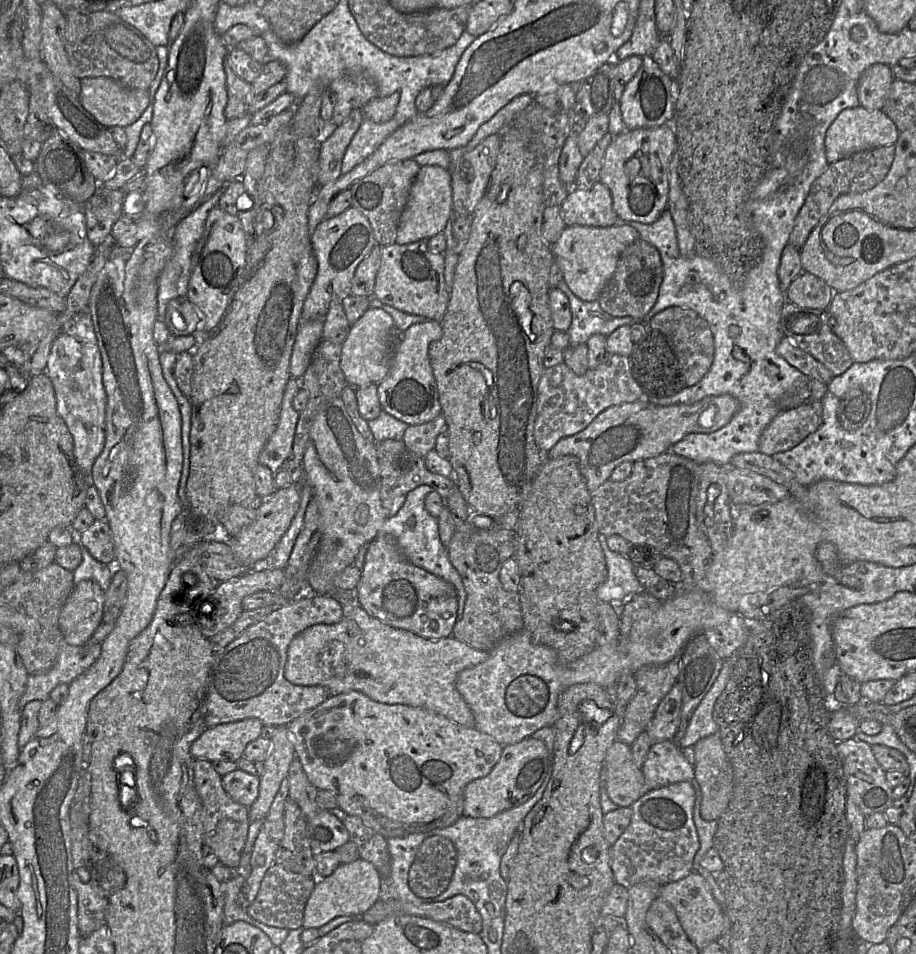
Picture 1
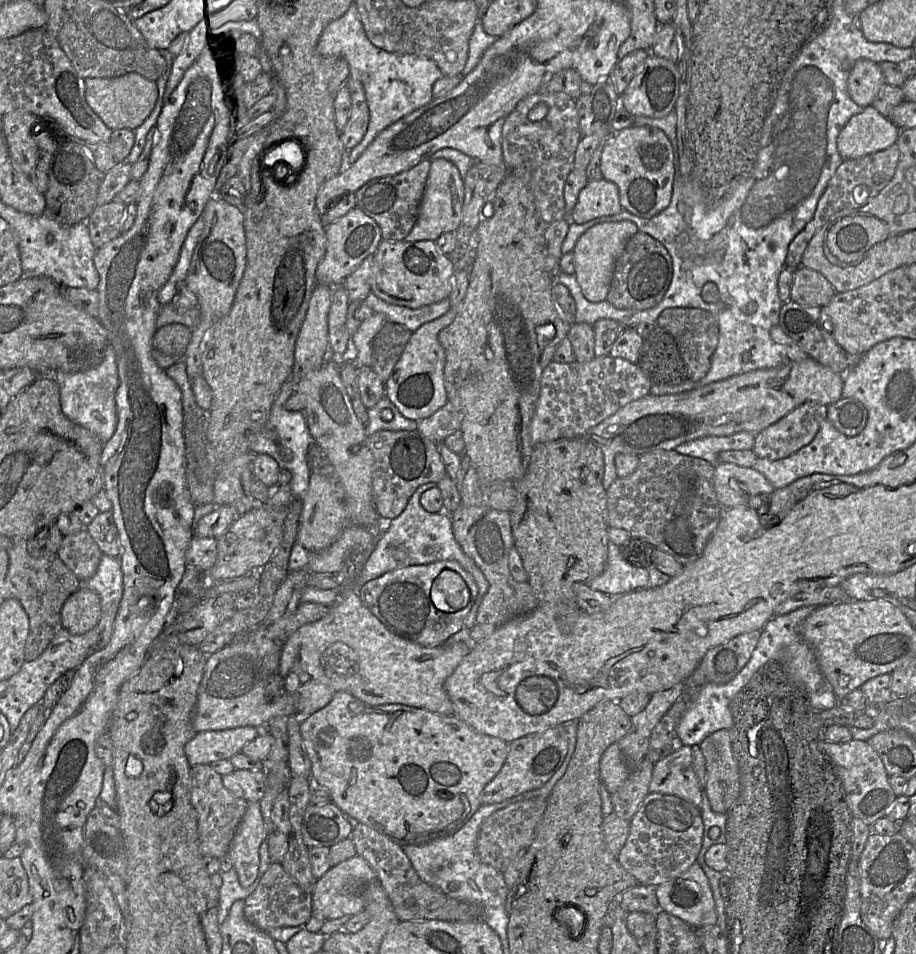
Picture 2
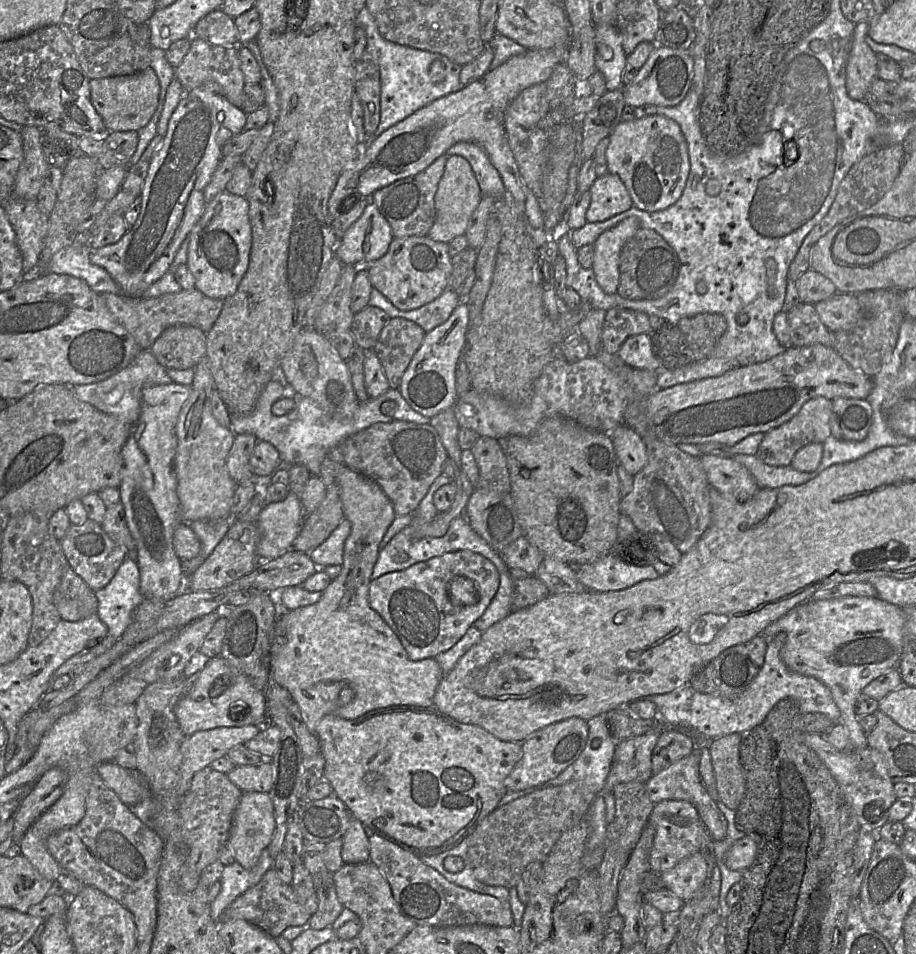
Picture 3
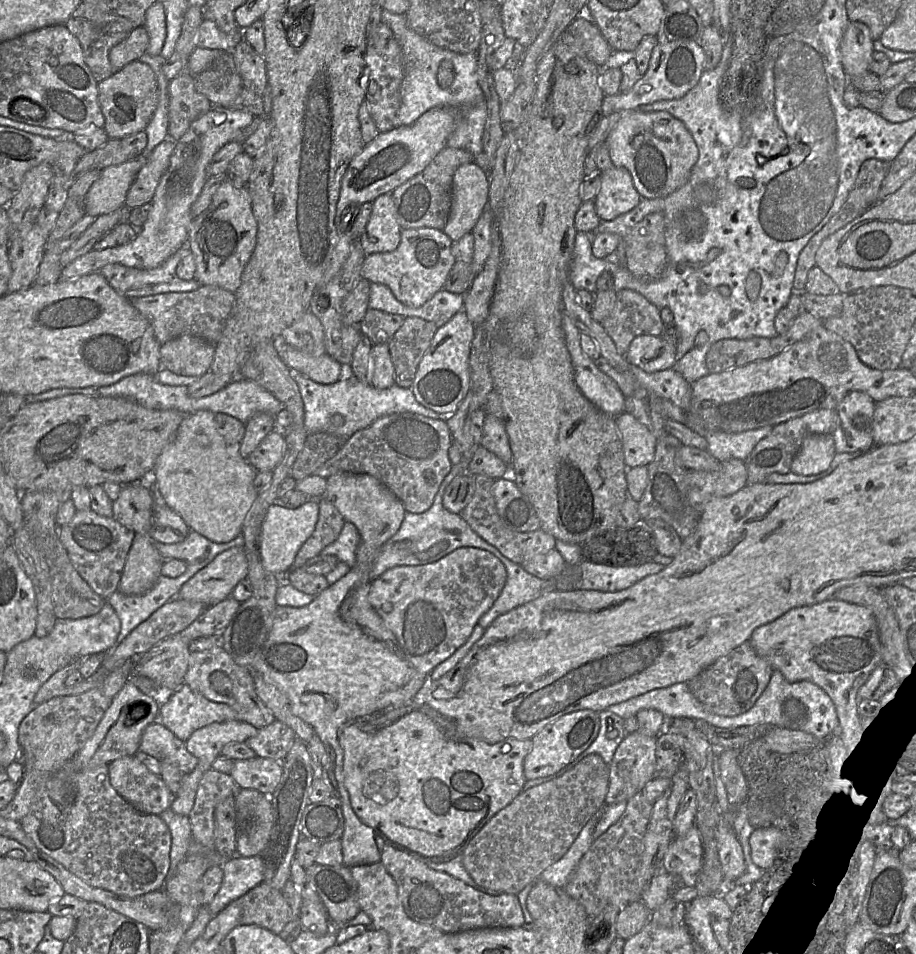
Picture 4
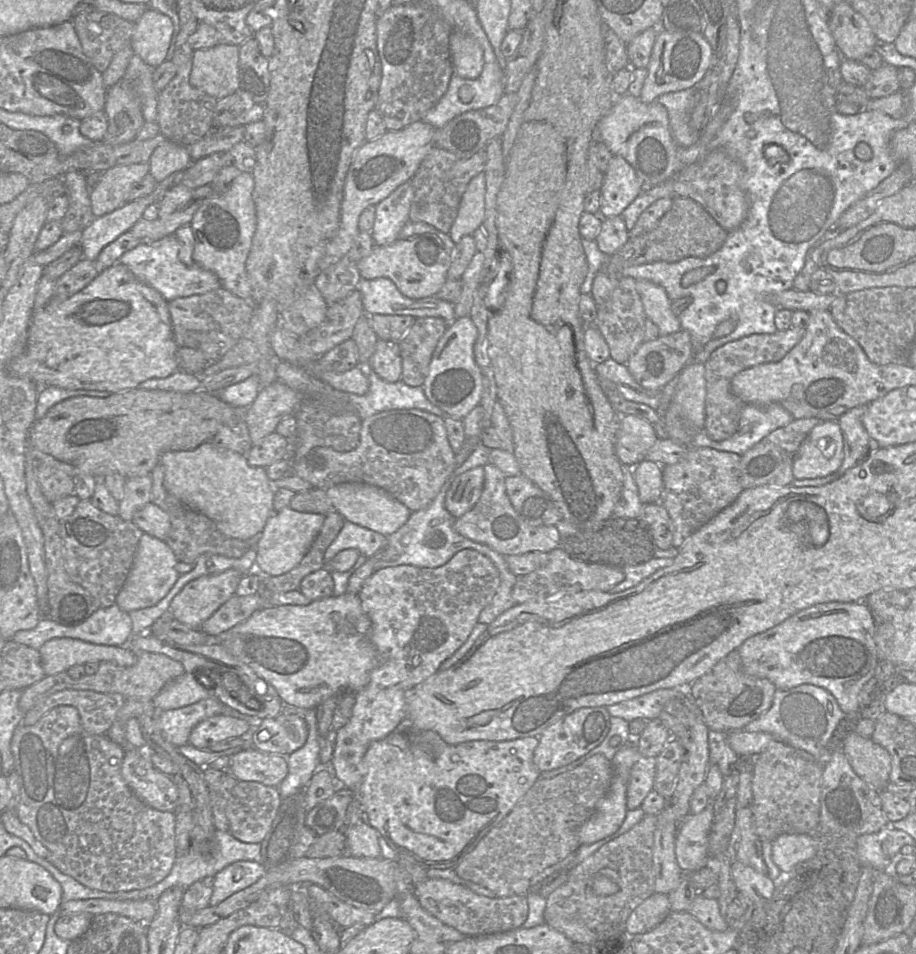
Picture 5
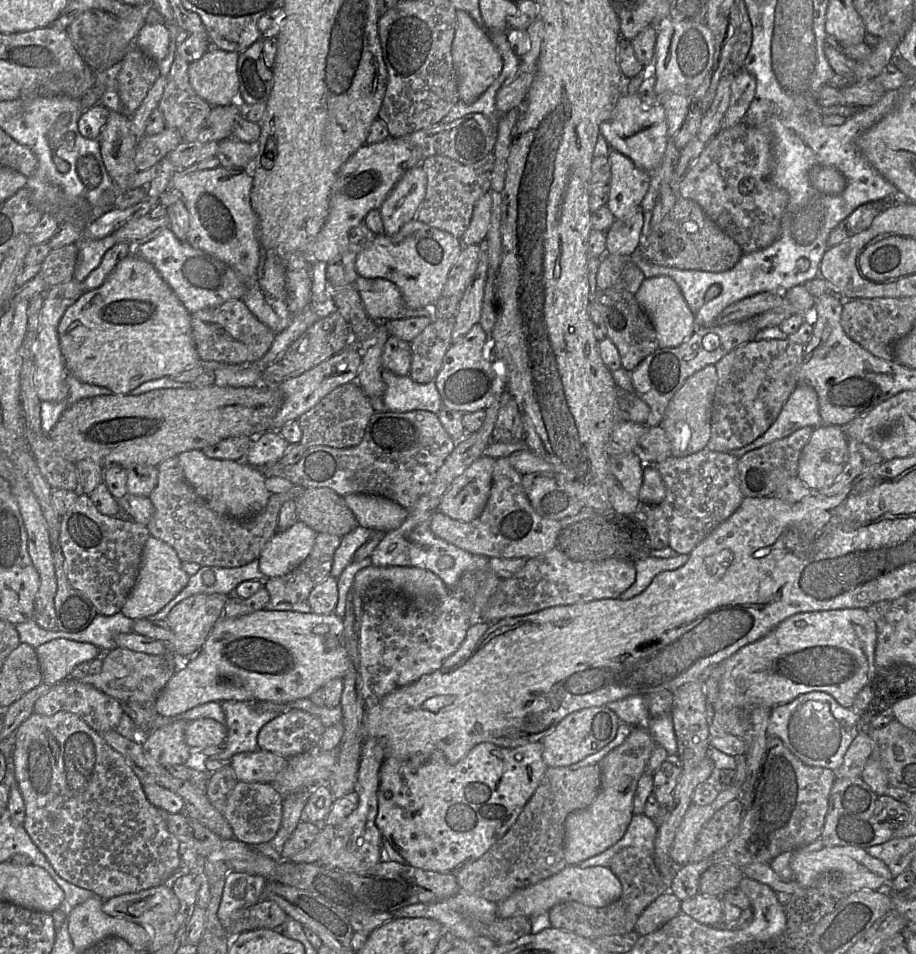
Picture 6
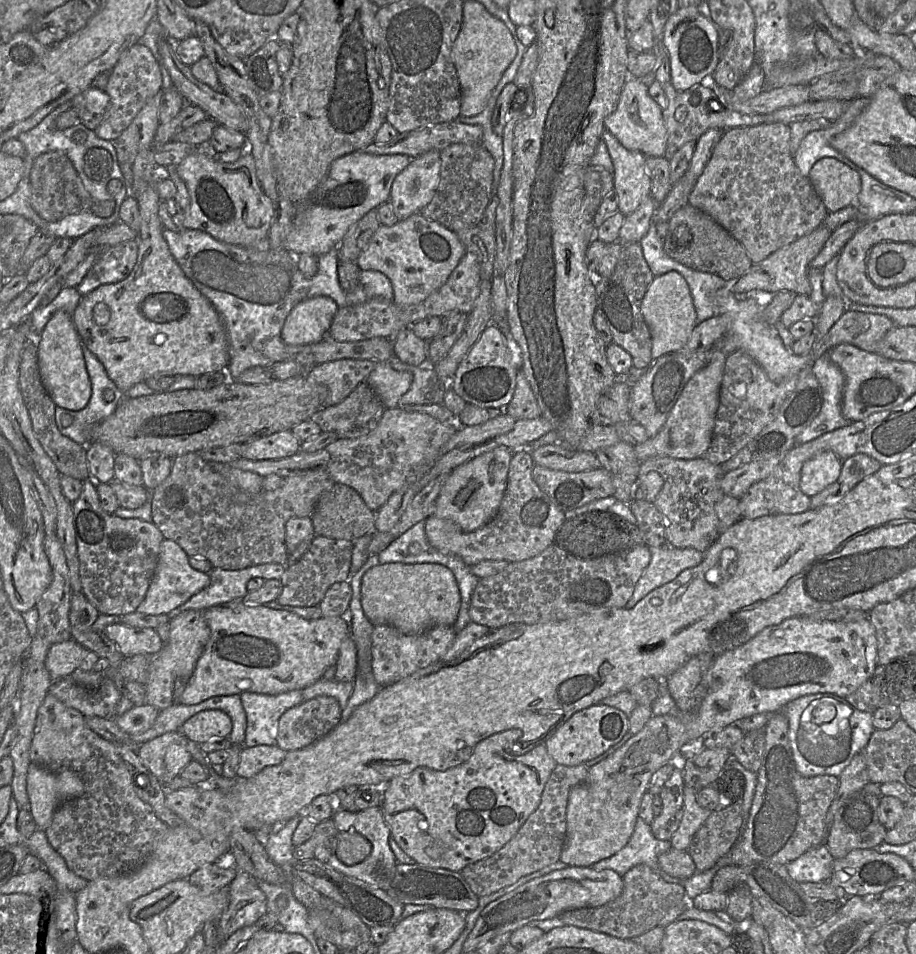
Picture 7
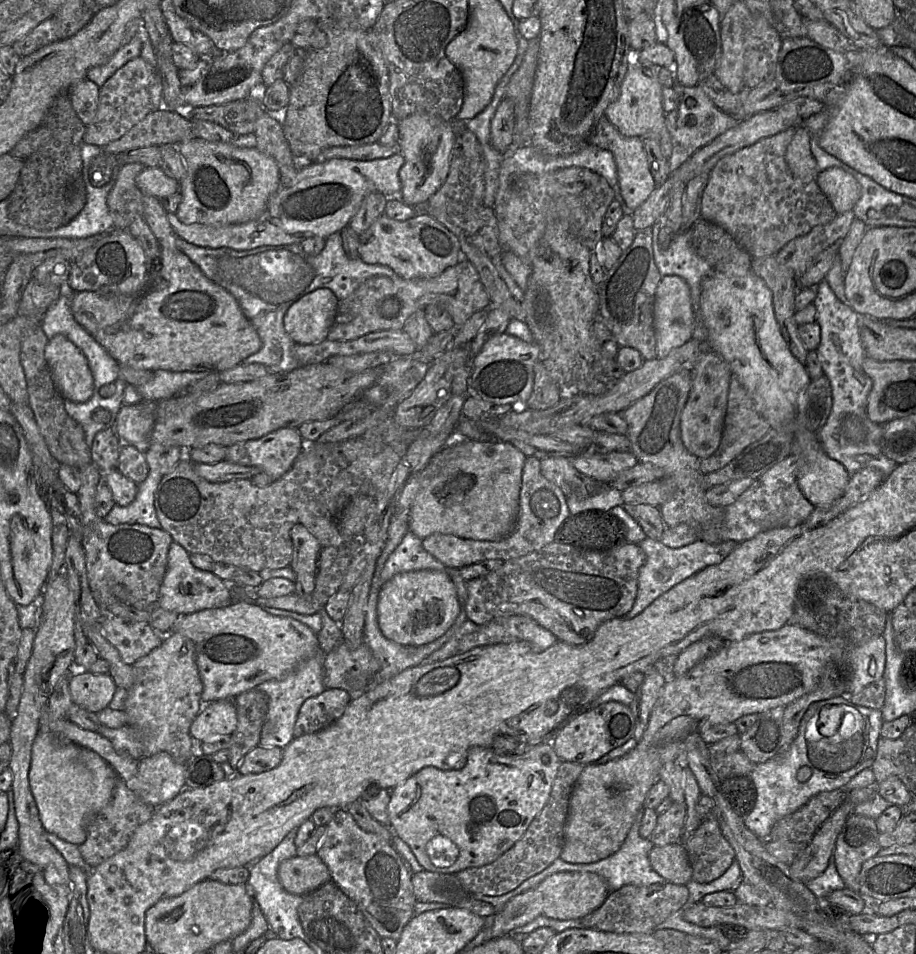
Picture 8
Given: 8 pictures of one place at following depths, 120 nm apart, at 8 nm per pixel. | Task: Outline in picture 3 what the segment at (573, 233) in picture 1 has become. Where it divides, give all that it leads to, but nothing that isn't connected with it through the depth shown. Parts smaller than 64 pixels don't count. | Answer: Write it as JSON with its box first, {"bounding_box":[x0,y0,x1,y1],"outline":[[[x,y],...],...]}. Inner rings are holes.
{"bounding_box":[591,217,641,294],"outline":[[[628,217],[605,230],[593,243],[591,268],[600,288],[607,294],[616,293],[619,285],[620,253],[623,245],[641,228],[636,217]]]}

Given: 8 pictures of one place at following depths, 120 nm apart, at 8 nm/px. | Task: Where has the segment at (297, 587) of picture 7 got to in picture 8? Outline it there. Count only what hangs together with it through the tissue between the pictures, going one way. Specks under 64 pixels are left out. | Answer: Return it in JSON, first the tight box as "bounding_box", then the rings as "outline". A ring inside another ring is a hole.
{"bounding_box":[255,539,361,615],"outline":[[[350,539],[341,546],[321,548],[316,565],[315,588],[311,595],[302,597],[293,593],[255,601],[264,607],[303,615],[319,612],[329,598],[339,590],[352,559],[360,550],[360,541],[361,539]]]}

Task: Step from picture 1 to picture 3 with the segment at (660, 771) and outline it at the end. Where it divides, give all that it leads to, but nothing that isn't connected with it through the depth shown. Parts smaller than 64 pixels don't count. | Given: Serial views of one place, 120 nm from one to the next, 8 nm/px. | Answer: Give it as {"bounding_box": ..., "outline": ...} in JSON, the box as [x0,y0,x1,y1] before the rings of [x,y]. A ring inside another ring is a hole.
{"bounding_box":[646,748,727,841],"outline":[[[699,748],[688,756],[676,761],[657,774],[652,774],[646,783],[647,794],[653,804],[663,800],[682,800],[691,803],[698,811],[699,817],[714,841],[721,841],[727,832],[727,822],[717,808],[713,799],[706,792],[699,775]]]}

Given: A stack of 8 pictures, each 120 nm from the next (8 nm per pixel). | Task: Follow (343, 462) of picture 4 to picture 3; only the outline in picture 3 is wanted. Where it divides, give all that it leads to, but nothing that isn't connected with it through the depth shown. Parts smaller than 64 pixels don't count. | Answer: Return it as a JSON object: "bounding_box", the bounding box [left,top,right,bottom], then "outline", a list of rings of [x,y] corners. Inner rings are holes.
{"bounding_box":[340,420,447,516],"outline":[[[395,420],[379,422],[346,438],[340,445],[344,465],[376,482],[393,503],[396,516],[411,514],[434,480],[442,474],[447,458],[441,439],[430,424]]]}

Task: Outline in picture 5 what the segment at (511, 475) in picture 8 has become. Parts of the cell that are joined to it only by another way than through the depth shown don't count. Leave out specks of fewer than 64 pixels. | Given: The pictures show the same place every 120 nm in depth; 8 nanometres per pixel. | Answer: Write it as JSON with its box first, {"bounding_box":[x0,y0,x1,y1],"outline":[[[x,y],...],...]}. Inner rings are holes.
{"bounding_box":[445,466,484,518],"outline":[[[478,466],[455,477],[445,495],[445,508],[459,518],[479,500],[484,485],[484,469]]]}

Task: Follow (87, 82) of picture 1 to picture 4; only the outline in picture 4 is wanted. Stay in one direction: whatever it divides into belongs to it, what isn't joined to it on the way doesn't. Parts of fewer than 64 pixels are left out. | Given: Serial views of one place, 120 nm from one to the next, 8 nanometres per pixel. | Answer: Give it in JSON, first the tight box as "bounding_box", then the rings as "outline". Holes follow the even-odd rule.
{"bounding_box":[98,60,159,139],"outline":[[[138,60],[128,63],[98,83],[98,101],[105,117],[104,129],[109,139],[124,138],[144,131],[159,101],[159,89],[153,70]]]}

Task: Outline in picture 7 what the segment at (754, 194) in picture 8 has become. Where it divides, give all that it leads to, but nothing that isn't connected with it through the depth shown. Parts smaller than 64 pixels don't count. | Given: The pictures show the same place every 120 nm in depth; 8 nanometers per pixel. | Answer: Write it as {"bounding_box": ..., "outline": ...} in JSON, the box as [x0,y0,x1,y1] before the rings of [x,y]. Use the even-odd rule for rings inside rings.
{"bounding_box":[688,123,828,263],"outline":[[[763,123],[748,127],[738,127],[727,129],[722,133],[718,143],[715,145],[711,157],[707,162],[702,174],[698,178],[695,186],[688,196],[688,203],[710,216],[716,223],[727,230],[745,248],[752,263],[758,263],[768,257],[776,250],[789,245],[800,237],[810,233],[814,229],[823,225],[828,215],[820,196],[815,191],[809,177],[803,176],[795,165],[793,156],[790,153],[790,126],[784,123]]]}

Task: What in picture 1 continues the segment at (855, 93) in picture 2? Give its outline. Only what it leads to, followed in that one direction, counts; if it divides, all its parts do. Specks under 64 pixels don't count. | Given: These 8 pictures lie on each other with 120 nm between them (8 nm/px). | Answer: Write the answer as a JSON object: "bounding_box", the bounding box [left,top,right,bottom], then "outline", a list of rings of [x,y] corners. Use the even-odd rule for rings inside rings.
{"bounding_box":[857,63,893,110],"outline":[[[883,63],[869,66],[862,73],[857,85],[860,105],[867,110],[882,110],[893,80],[891,66]]]}

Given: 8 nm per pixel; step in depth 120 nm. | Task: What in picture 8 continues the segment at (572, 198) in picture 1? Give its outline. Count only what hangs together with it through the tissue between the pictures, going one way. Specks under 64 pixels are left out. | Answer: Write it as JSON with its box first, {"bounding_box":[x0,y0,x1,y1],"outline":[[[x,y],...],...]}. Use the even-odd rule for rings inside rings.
{"bounding_box":[587,115,656,210],"outline":[[[603,115],[589,134],[587,143],[608,150],[613,154],[621,196],[630,210],[635,210],[648,199],[655,190],[656,184],[644,151],[643,138],[622,135],[609,119]]]}

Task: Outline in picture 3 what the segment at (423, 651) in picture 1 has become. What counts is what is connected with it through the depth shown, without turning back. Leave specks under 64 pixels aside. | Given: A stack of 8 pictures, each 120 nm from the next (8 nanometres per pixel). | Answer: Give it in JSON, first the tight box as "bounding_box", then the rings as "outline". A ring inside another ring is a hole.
{"bounding_box":[271,465,445,731],"outline":[[[346,465],[338,473],[338,483],[344,515],[351,522],[341,572],[316,603],[294,610],[281,610],[273,629],[271,677],[289,691],[309,731],[315,731],[318,722],[331,713],[343,719],[355,719],[372,710],[394,705],[432,707],[435,691],[445,675],[435,658],[411,660],[399,638],[369,604],[369,585],[380,543],[396,517],[393,503],[376,482]],[[344,687],[353,690],[354,698],[347,705],[338,707],[337,699]]]}

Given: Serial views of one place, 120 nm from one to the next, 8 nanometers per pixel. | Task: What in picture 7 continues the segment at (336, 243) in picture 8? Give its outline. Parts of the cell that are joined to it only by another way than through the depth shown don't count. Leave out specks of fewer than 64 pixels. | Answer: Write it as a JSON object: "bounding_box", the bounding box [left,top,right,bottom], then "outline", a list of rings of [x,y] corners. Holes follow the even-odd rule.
{"bounding_box":[163,229,393,380],"outline":[[[164,229],[163,237],[186,277],[209,300],[223,321],[228,335],[230,355],[225,372],[230,380],[235,380],[250,368],[265,367],[273,363],[262,353],[264,343],[274,336],[280,336],[291,310],[306,299],[328,296],[337,303],[339,308],[362,304],[373,298],[391,301],[393,299],[393,286],[390,279],[376,270],[360,270],[357,287],[351,292],[344,291],[338,280],[338,247],[318,256],[317,272],[313,277],[307,278],[297,267],[298,255],[286,249],[246,248],[218,241],[203,231],[192,229],[183,229],[179,232]]]}

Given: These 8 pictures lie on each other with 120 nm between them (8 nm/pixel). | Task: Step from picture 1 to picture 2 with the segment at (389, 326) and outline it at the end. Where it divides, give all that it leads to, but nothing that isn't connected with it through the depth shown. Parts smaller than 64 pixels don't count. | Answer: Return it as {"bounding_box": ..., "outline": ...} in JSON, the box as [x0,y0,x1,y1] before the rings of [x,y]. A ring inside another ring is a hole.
{"bounding_box":[348,313,387,368],"outline":[[[374,313],[364,320],[351,336],[351,350],[348,354],[348,360],[354,361],[360,368],[371,367],[373,339],[387,321],[387,317],[382,313]]]}

